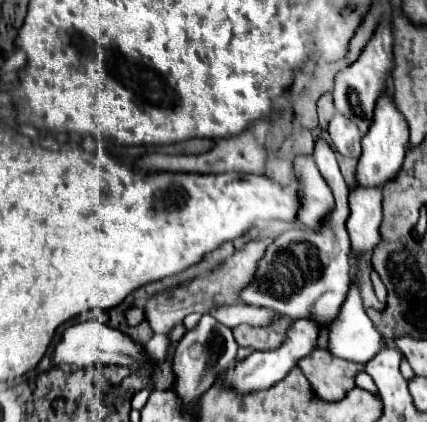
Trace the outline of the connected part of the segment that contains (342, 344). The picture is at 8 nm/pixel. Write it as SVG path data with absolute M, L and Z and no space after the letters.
M352 285L344 309L330 323L330 353L364 365L386 347L388 341L382 337L382 333L378 333L378 329L374 329L362 307L360 293Z

